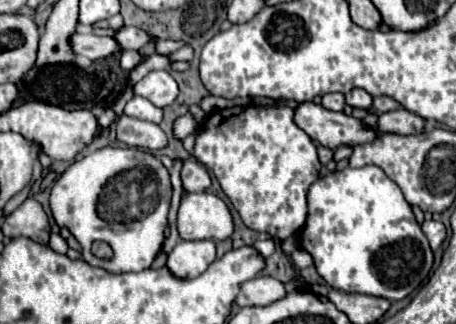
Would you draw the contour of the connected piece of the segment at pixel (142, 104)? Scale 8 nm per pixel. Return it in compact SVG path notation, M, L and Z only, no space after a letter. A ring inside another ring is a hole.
M134 96L126 108L124 108L124 114L132 116L132 118L138 118L138 120L148 120L148 122L154 122L158 124L162 120L162 110L158 106L154 106L150 100L142 98L142 96Z

